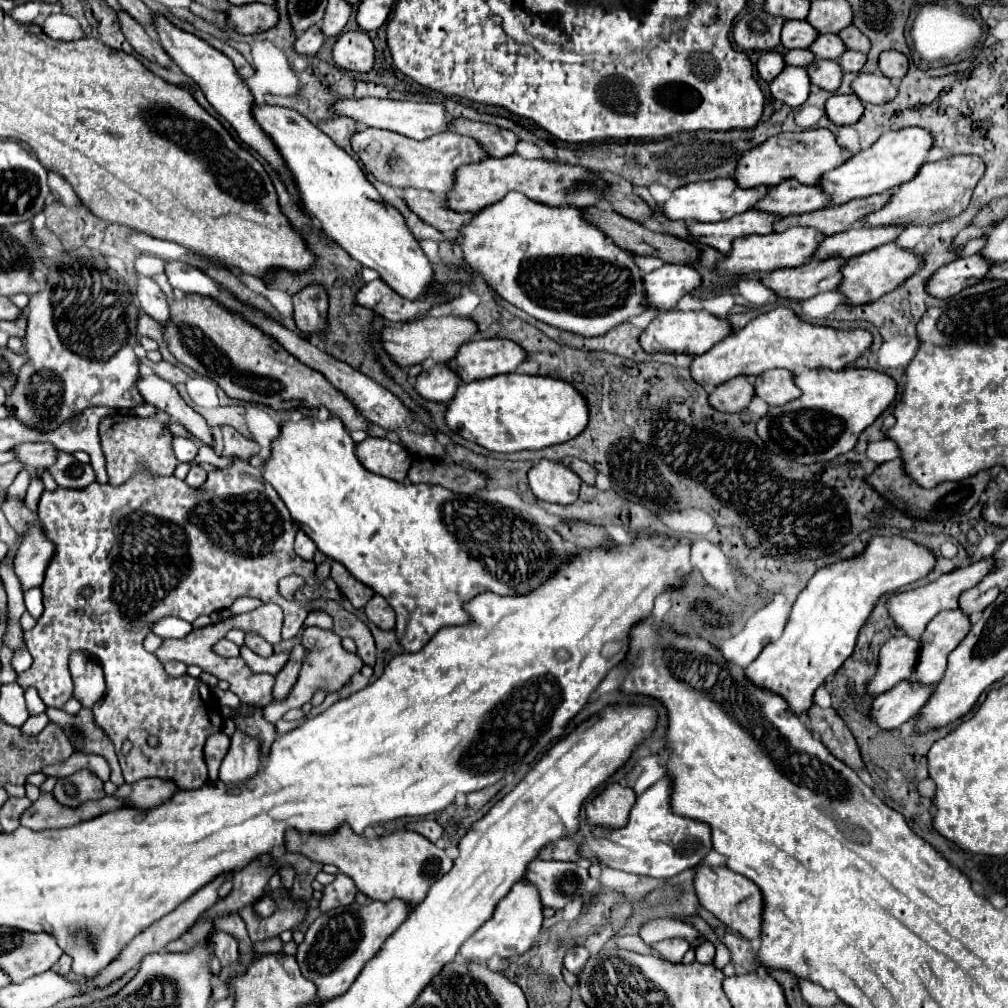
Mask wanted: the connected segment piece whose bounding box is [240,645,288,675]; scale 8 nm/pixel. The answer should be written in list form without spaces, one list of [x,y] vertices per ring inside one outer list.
[[[240,647],[240,657],[248,663],[252,673],[272,673],[276,675],[288,661],[288,653],[272,653],[270,657],[260,657],[248,647]]]

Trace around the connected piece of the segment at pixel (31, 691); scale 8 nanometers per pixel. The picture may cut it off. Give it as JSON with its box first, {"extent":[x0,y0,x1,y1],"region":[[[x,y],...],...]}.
{"extent":[24,687,46,715],"region":[[[28,687],[28,689],[24,691],[24,695],[26,695],[26,707],[28,707],[30,715],[38,715],[38,713],[46,711],[44,701],[38,697],[38,691],[36,691],[34,687]]]}

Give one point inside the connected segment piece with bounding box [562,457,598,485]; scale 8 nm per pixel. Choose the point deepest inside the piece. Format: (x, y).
(585, 471)

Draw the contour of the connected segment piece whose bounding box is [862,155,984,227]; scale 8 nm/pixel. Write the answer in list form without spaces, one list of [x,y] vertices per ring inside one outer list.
[[[956,155],[934,163],[924,163],[916,173],[916,179],[894,189],[890,201],[872,215],[864,217],[862,223],[868,227],[908,227],[908,225],[934,225],[960,215],[972,197],[972,191],[984,175],[984,163],[976,155]]]

